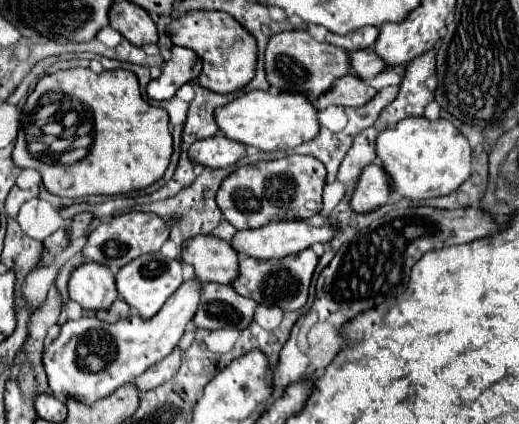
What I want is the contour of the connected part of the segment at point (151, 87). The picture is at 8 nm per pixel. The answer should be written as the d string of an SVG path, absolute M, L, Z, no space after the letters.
M174 46L172 58L166 62L160 78L148 84L148 96L152 100L168 100L178 92L182 84L196 80L200 72L202 60L196 56L196 52L182 46Z

